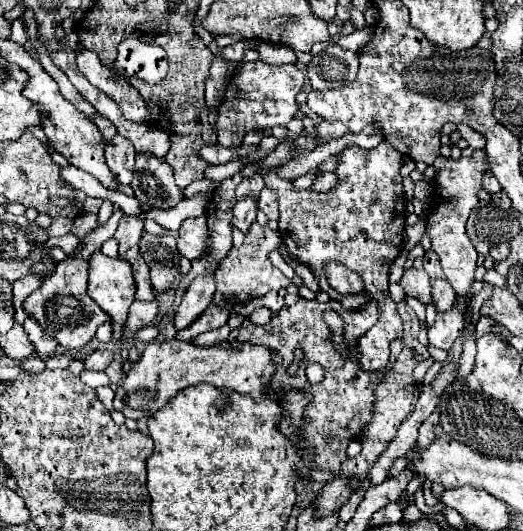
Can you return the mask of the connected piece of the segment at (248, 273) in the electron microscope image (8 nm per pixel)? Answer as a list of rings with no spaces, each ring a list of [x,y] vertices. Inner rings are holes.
[[[254,222],[250,230],[244,236],[244,244],[240,248],[232,248],[228,256],[220,262],[220,266],[214,272],[214,282],[216,282],[216,292],[212,302],[228,302],[228,304],[242,304],[252,298],[266,296],[270,290],[280,290],[290,284],[290,280],[270,262],[270,252],[278,248],[280,244],[280,234],[270,230],[268,226],[260,226]]]

